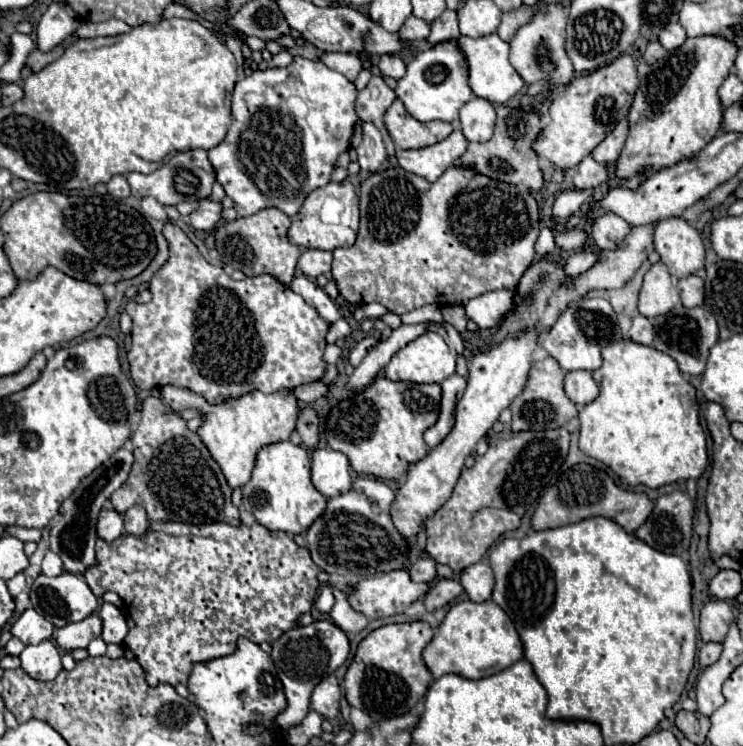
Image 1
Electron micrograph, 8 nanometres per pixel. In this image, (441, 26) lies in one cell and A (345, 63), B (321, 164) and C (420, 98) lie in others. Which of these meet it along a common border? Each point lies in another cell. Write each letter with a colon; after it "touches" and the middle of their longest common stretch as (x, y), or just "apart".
A: apart
B: apart
C: touches (444, 40)

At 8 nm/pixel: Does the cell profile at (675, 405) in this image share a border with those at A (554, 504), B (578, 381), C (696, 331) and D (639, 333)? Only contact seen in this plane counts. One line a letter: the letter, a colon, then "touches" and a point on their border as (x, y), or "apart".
A: touches (591, 457)
B: touches (598, 390)
C: touches (671, 358)
D: touches (637, 342)

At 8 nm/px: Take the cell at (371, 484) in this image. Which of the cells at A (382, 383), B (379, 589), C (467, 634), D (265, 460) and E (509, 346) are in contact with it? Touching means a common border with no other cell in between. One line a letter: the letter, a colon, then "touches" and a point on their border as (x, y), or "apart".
A: touches (374, 477)
B: touches (380, 573)
C: apart
D: touches (317, 517)
E: touches (394, 524)

